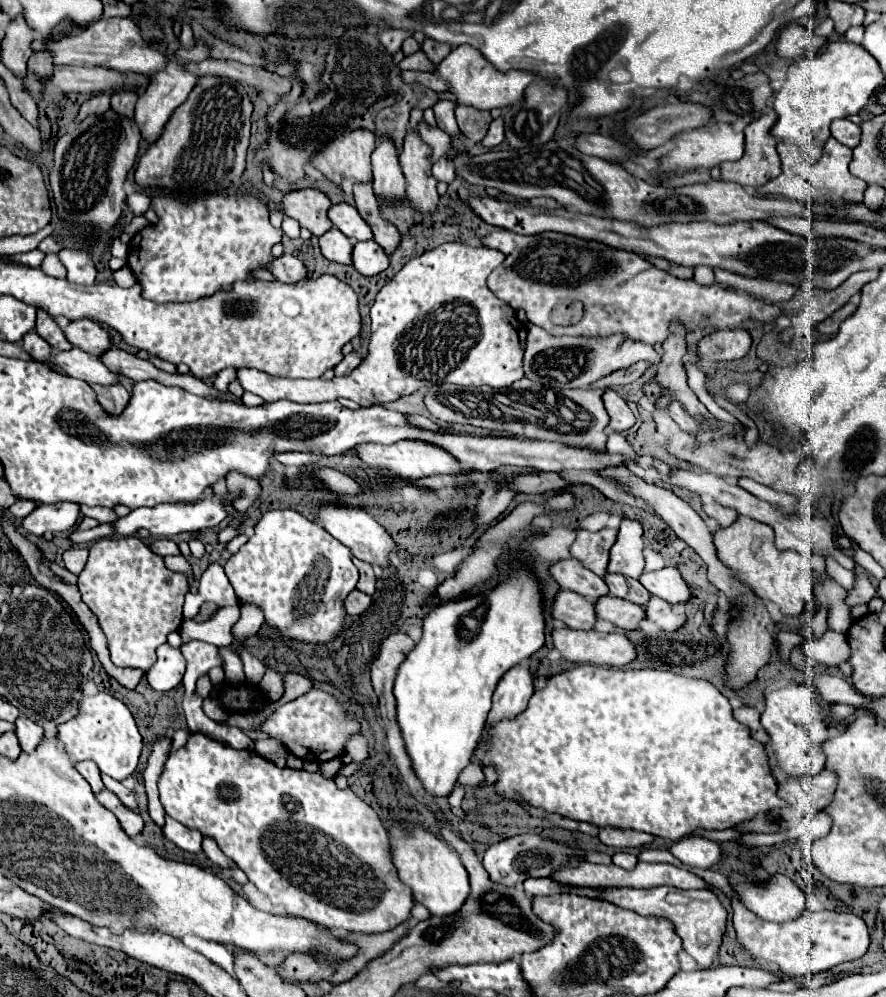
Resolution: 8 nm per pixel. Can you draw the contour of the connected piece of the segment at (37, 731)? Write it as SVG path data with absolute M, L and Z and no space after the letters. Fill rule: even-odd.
M24 715L18 717L14 725L16 725L16 735L18 735L18 739L20 739L22 751L24 751L24 753L32 753L32 751L38 747L42 735L44 735L42 727L36 725L34 721L30 721L30 719L24 717Z

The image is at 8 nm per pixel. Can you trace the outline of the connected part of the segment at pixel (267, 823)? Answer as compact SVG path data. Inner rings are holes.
M192 733L188 737L188 743L180 749L176 749L166 767L164 773L160 777L158 789L160 789L160 801L162 807L166 811L166 815L170 815L172 819L180 821L182 825L190 827L190 829L198 829L202 835L216 839L218 847L222 849L222 853L226 857L230 857L248 877L248 881L264 895L270 897L270 901L274 905L282 905L290 915L296 917L304 917L312 923L320 923L324 927L334 927L340 931L356 931L356 933L384 933L384 931L392 931L394 927L398 927L404 919L410 917L412 911L412 891L408 885L404 885L398 877L398 871L390 859L390 847L388 847L388 833L380 821L380 817L376 815L376 811L364 803L358 795L354 795L348 787L346 789L338 789L336 783L332 779L324 779L320 773L308 773L308 771L296 771L290 767L280 769L278 767L278 777L274 777L274 765L270 761L266 761L264 757L260 757L258 753L252 751L238 751L232 747L226 747L222 743L218 743L216 739L210 739L208 735L202 733Z

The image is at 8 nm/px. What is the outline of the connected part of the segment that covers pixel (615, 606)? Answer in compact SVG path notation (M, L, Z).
M606 595L604 599L598 599L596 613L598 613L598 619L612 621L620 629L638 629L640 621L644 621L646 617L644 607L630 603L630 601L610 597L610 595Z

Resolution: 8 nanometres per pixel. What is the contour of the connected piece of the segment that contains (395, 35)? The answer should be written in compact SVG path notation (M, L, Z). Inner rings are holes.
M384 29L380 35L380 41L384 41L384 45L388 47L388 53L396 53L404 39L408 39L412 35L412 31L404 31L404 29Z

